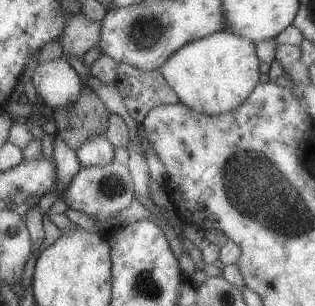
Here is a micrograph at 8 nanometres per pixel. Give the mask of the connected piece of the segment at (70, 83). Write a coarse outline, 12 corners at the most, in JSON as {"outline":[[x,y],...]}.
{"outline":[[66,56],[40,62],[39,105],[72,107],[82,78]]}

